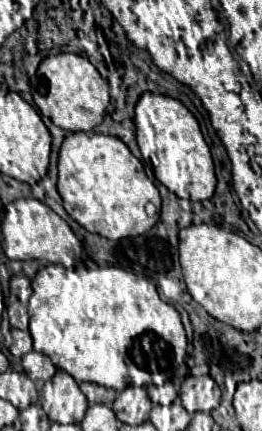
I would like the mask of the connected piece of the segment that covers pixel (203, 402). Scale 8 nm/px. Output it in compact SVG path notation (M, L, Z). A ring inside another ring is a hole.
M189 376L181 382L179 396L189 414L211 412L219 406L221 390L211 376Z

